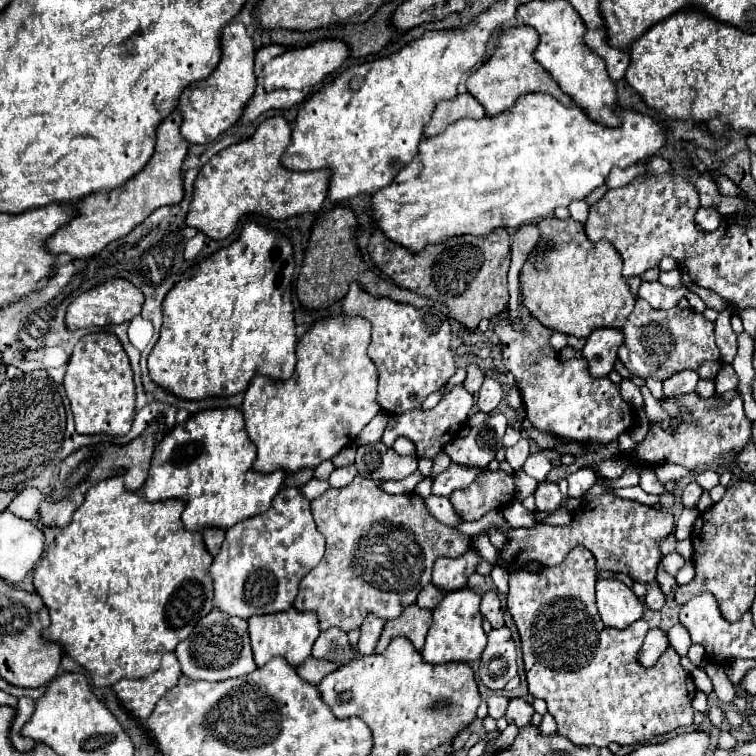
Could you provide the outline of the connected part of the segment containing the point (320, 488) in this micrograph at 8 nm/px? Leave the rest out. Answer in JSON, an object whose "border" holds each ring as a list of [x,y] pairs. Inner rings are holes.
{"border":[[[313,477],[309,483],[305,483],[305,485],[301,487],[301,491],[303,491],[303,495],[305,495],[309,501],[313,501],[313,499],[317,499],[321,493],[325,493],[327,487],[329,487],[327,481],[321,481],[321,479],[315,479],[315,477]]]}

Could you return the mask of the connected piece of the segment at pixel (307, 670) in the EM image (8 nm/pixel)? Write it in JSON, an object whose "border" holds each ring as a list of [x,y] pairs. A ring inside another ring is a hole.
{"border":[[[309,657],[303,665],[299,665],[297,675],[299,675],[303,681],[311,683],[311,685],[319,685],[321,679],[323,679],[325,675],[329,675],[335,667],[337,667],[337,665],[335,665],[333,661],[315,661],[313,657]]]}

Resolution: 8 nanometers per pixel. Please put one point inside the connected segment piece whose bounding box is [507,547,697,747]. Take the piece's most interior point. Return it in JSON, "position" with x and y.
{"position":[588,674]}

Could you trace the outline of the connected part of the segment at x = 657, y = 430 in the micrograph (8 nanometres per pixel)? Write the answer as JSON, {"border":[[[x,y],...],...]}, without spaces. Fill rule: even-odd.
{"border":[[[739,391],[723,393],[727,397],[727,405],[723,409],[715,409],[711,405],[713,399],[699,399],[695,393],[679,399],[663,399],[663,407],[671,413],[671,423],[675,423],[673,431],[665,431],[659,425],[651,425],[647,437],[643,443],[637,445],[635,455],[631,461],[645,461],[643,465],[655,467],[663,463],[677,463],[685,469],[707,469],[711,465],[733,465],[733,451],[739,453],[745,443],[751,439],[751,421],[743,413],[743,399],[739,397]],[[679,405],[685,405],[691,415],[693,423],[685,423],[679,415]],[[729,451],[729,457],[723,459],[721,455]]]}

